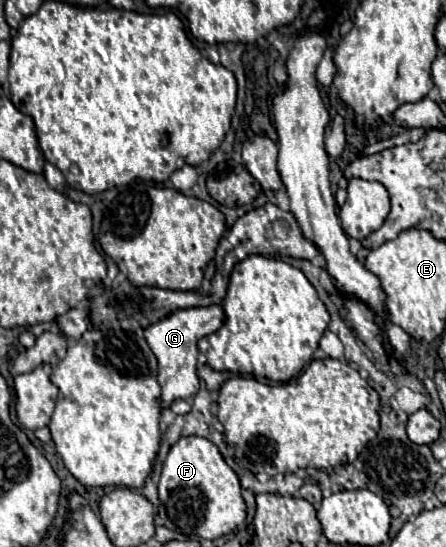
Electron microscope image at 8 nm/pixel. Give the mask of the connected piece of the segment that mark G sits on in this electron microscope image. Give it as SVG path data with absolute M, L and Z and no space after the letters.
M207 305L207 307L177 309L145 329L145 339L151 345L157 361L159 361L159 385L161 385L163 409L169 407L175 399L191 399L191 393L195 393L195 389L199 389L197 341L201 337L217 331L223 323L225 323L223 307L221 305Z

